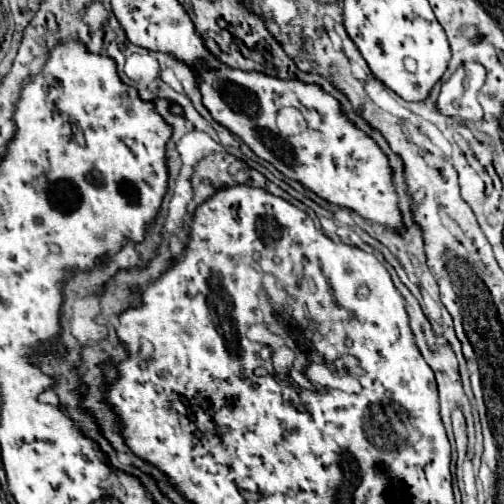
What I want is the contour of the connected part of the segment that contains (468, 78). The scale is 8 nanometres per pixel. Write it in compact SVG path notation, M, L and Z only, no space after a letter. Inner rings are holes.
M463 62L455 74L441 86L437 96L437 110L445 116L459 116L471 122L479 122L481 106L477 92L485 82L485 68L479 62Z

